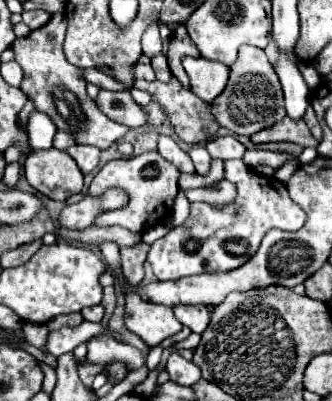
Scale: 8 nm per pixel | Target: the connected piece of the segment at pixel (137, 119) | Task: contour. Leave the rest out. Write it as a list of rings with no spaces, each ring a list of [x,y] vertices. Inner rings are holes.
[[[100,90],[96,104],[110,120],[118,124],[124,124],[128,128],[140,128],[146,124],[146,112],[132,100],[128,90],[122,92]]]

